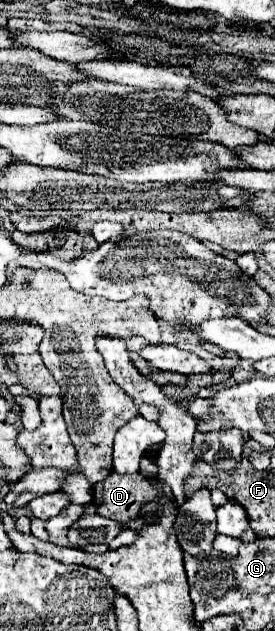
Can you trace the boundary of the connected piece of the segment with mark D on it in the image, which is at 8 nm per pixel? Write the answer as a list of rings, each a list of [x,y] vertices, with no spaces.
[[[112,472],[106,480],[92,486],[92,502],[98,508],[100,516],[112,518],[120,524],[128,524],[130,520],[140,516],[144,504],[154,500],[166,500],[150,478],[136,474],[120,476]]]

